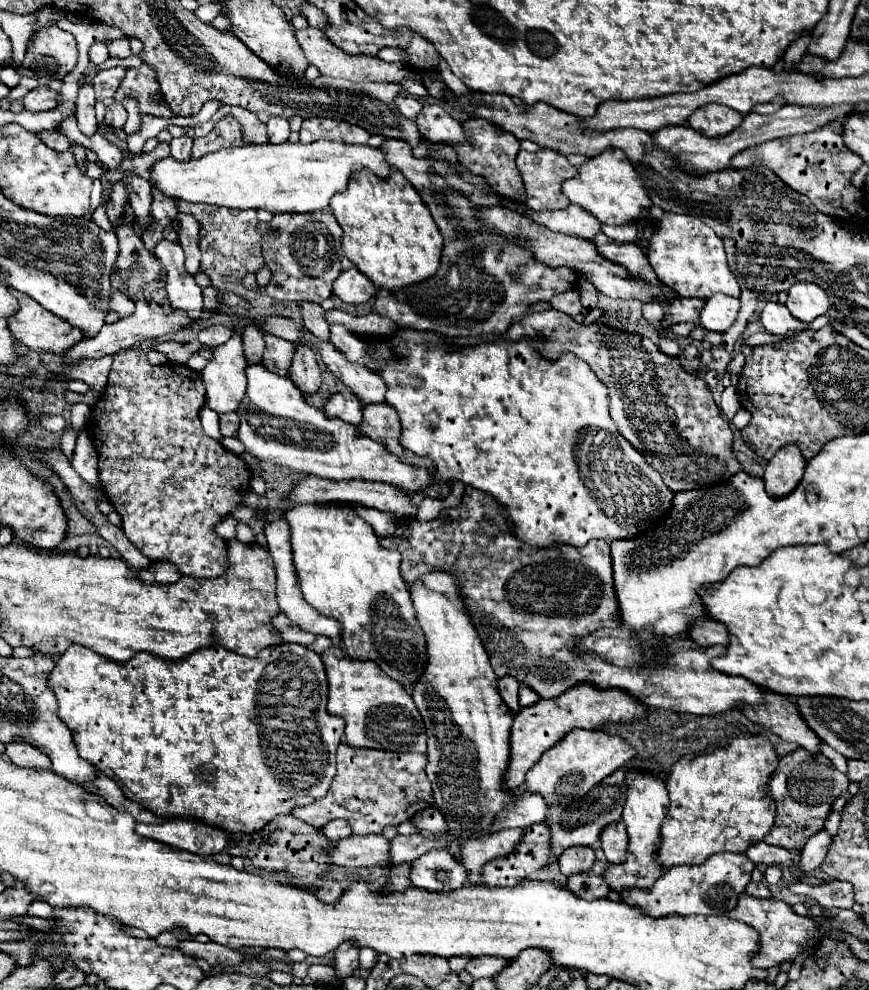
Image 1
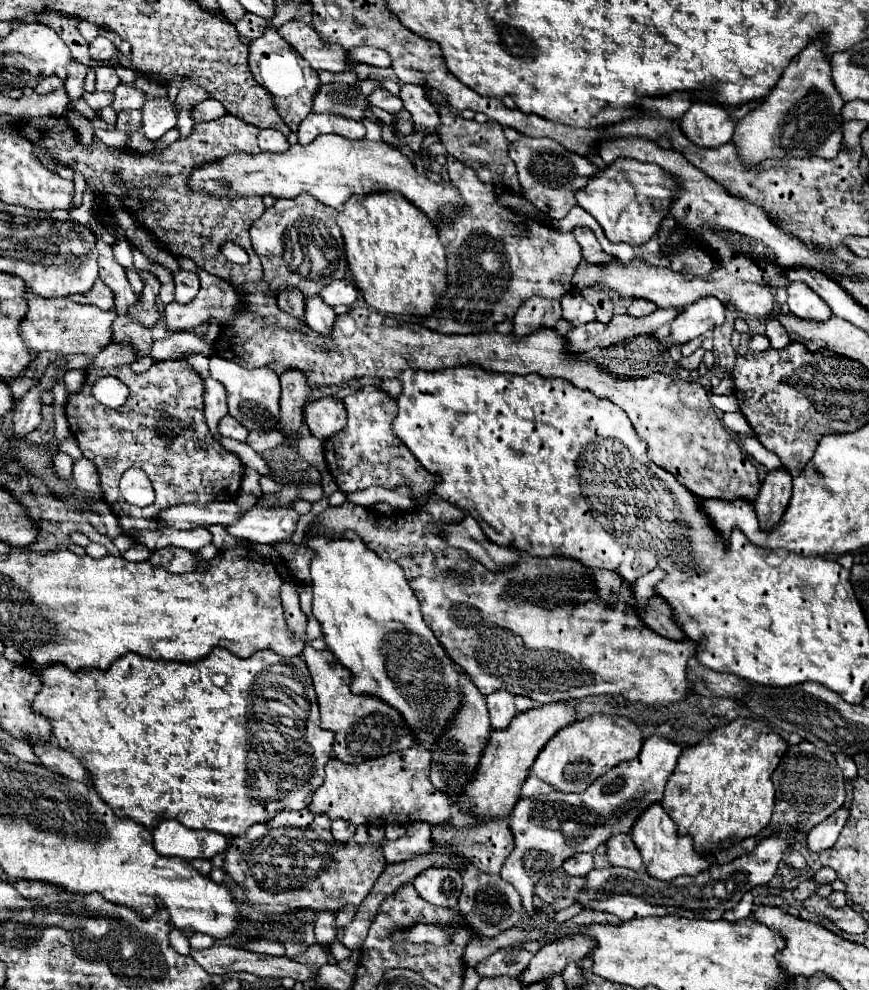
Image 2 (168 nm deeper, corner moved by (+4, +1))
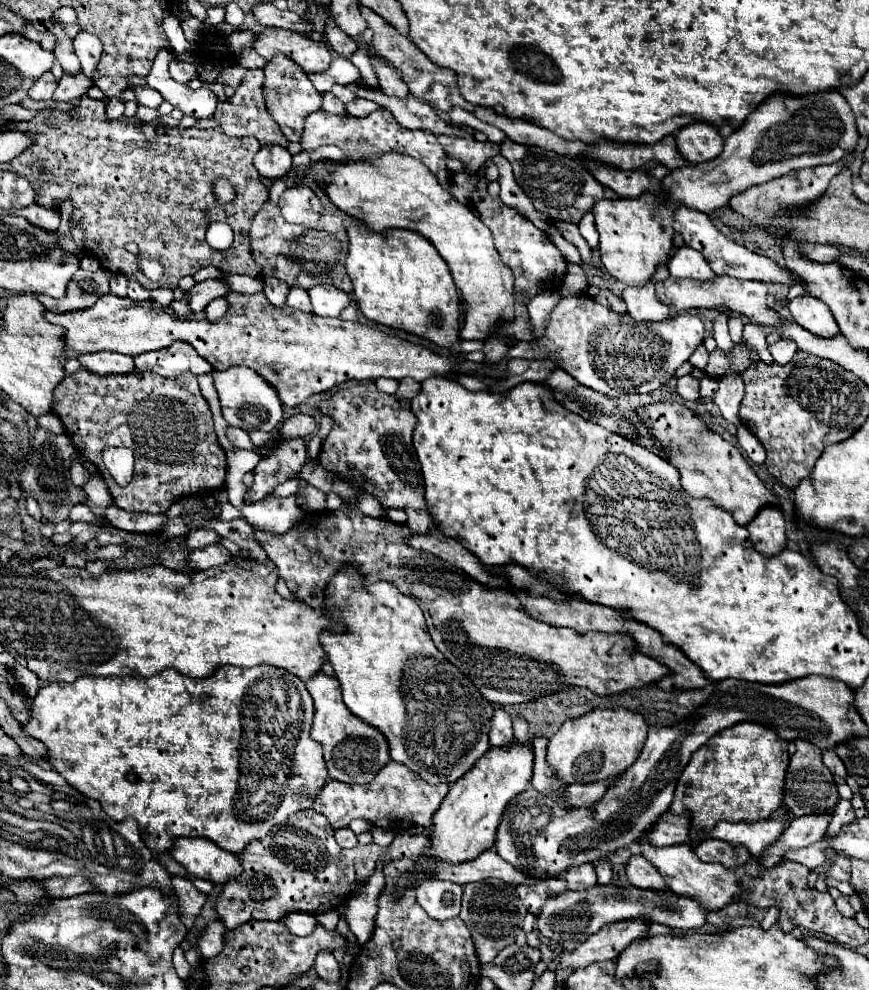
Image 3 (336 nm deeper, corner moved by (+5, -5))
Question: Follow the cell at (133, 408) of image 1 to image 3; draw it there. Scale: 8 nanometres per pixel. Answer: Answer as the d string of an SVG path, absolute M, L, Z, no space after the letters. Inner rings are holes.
M79 368L73 376L63 378L53 390L53 412L61 418L75 450L97 466L99 474L109 486L113 502L133 514L155 514L165 512L181 496L213 494L225 486L225 452L219 446L213 430L213 416L207 400L199 390L197 376L187 372L179 378L163 378L149 372L131 372L131 374L109 374L99 378L97 374ZM105 446L123 446L131 448L135 454L135 474L127 486L119 486L107 472L101 452Z

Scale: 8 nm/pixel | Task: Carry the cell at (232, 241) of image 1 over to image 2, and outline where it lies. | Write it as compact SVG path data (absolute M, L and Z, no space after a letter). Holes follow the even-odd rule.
M226 114L212 122L194 124L190 136L176 140L166 150L152 150L146 154L134 152L132 148L112 148L100 140L84 146L74 136L74 128L62 116L18 120L18 132L34 144L34 156L38 156L42 164L52 168L52 172L56 172L58 162L80 172L86 178L90 192L102 200L96 216L104 226L112 220L112 210L108 206L108 196L112 194L118 198L122 210L126 210L140 226L150 230L172 256L190 258L196 262L198 268L228 280L232 286L240 286L248 280L262 280L262 266L252 250L248 228L256 218L262 216L264 202L258 198L214 200L214 196L206 196L206 192L194 192L194 188L186 188L186 180L190 178L190 168L194 168L194 164L222 160L222 156L228 156L230 152L258 154L258 128L254 128L252 124ZM114 176L118 176L122 182L116 184ZM226 242L234 242L248 252L250 260L246 266L226 260L226 256L222 254L222 246Z

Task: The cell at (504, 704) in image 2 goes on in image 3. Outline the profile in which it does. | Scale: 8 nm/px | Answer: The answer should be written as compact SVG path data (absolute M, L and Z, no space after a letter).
M503 708L495 710L495 714L491 718L489 742L491 742L491 746L505 746L505 744L511 744L513 742L511 714L507 714Z

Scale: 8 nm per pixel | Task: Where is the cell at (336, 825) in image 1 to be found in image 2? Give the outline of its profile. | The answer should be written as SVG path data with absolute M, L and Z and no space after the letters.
M334 820L332 822L332 836L338 840L338 842L344 842L344 840L350 840L352 836L354 836L354 832L356 832L356 828L350 824L350 822L346 822L346 820Z

